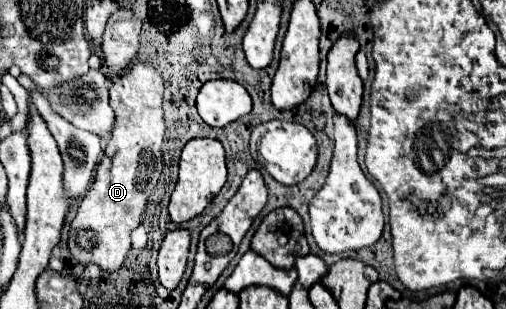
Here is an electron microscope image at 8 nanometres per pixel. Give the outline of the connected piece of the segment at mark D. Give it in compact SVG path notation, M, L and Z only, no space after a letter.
M139 61L129 71L113 79L109 87L109 101L115 111L113 135L107 143L105 157L97 167L95 181L71 221L69 251L81 265L91 261L111 273L123 265L131 249L129 235L141 223L147 197L161 175L161 143L165 135L161 111L163 77L153 65Z

